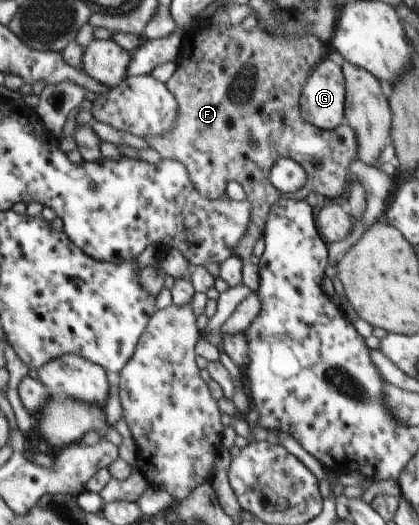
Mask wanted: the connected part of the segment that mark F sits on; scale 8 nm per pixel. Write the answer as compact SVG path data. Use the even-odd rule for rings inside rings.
M211 23L207 26L209 26L209 29L205 29L207 33L219 33L229 37L237 53L225 55L225 73L223 73L223 63L217 61L213 63L213 57L205 59L205 55L187 55L188 35L185 33L182 37L182 52L177 59L177 69L165 83L178 103L175 127L171 132L165 132L163 135L147 136L146 142L163 158L173 158L184 163L194 186L206 198L216 200L225 197L224 192L229 181L237 181L244 186L248 202L252 205L252 217L246 234L234 250L234 255L247 262L255 242L262 237L267 216L279 198L292 197L294 200L304 200L309 193L317 193L334 201L340 201L345 185L352 180L350 164L353 159L358 158L358 141L356 131L349 123L341 123L335 129L324 131L305 121L301 115L300 97L303 86L311 71L325 57L325 45L318 37L271 35L259 25L250 31L246 31L241 24L227 29L215 29ZM284 157L293 157L297 161L303 159L305 161L303 169L307 172L307 183L304 187L288 195L279 191L269 179L272 165L279 158Z

